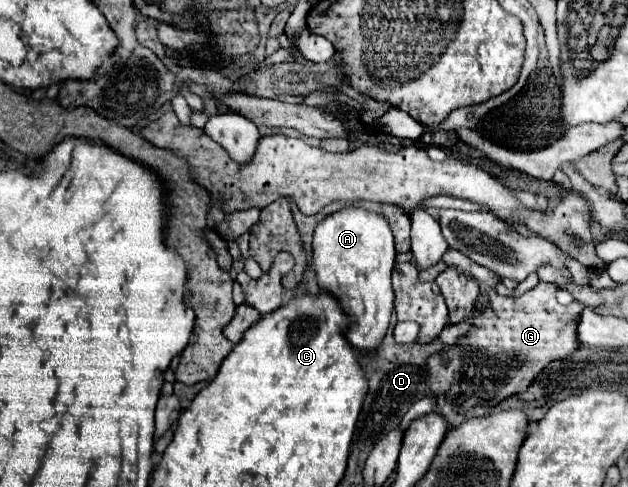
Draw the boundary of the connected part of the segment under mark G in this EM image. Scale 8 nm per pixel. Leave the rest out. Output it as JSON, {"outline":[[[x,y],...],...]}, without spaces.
{"outline":[[[448,248],[438,265],[420,271],[420,279],[434,281],[438,271],[447,266],[476,277],[480,295],[488,297],[486,311],[474,319],[468,335],[446,349],[448,359],[438,353],[428,359],[430,393],[438,393],[436,411],[446,419],[448,427],[458,427],[472,417],[484,417],[502,399],[524,391],[550,361],[570,357],[578,347],[576,323],[584,305],[578,301],[566,307],[560,305],[556,301],[558,287],[552,283],[538,283],[518,299],[502,297],[492,289],[498,283],[498,275],[452,248]]]}

